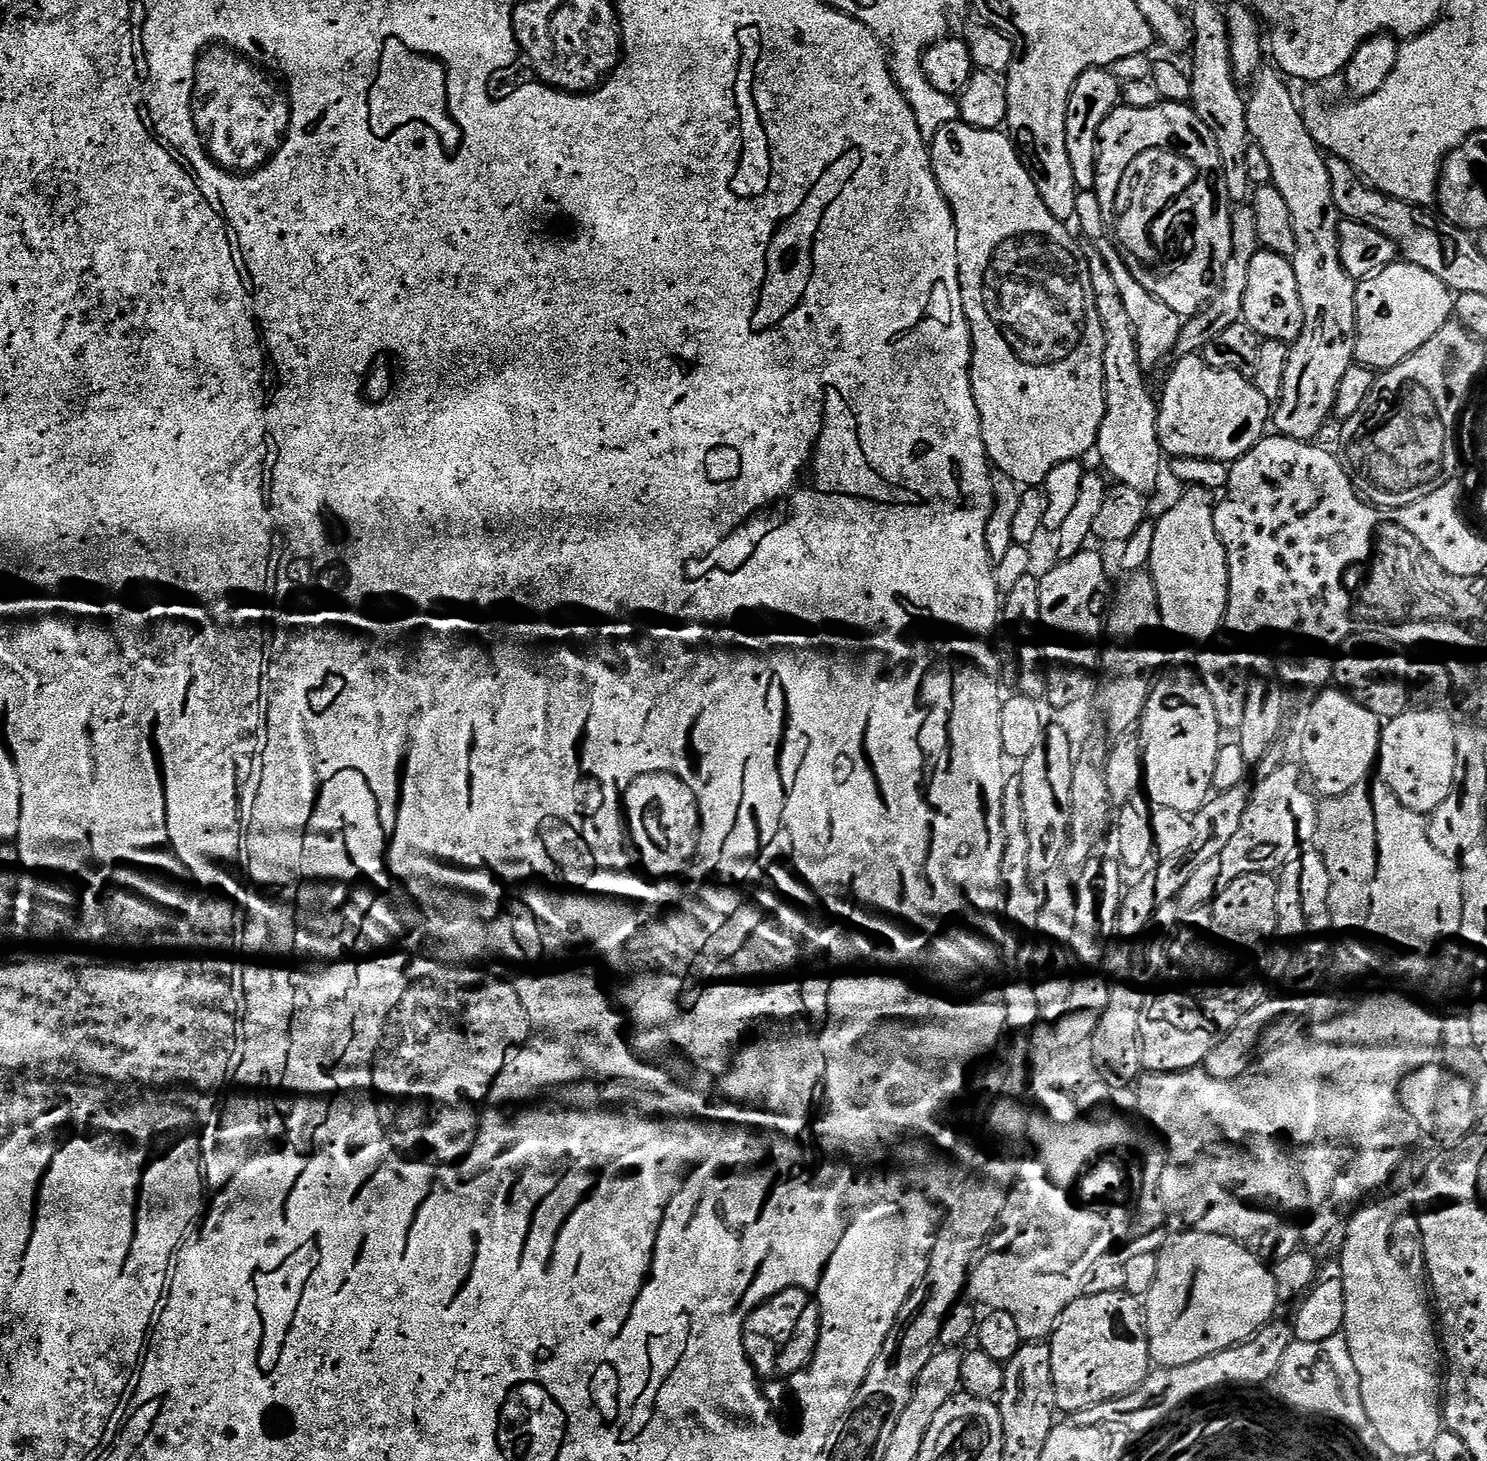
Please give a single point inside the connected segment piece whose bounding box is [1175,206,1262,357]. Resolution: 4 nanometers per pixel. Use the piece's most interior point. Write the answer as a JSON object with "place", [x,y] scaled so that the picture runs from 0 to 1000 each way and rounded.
{"place":[825,211]}

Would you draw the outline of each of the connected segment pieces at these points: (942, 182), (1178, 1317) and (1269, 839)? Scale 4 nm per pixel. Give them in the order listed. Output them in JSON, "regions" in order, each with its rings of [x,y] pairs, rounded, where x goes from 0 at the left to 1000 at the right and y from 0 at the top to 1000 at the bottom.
{"regions":[[[[644,84],[633,86],[633,89],[631,89],[629,94],[625,97],[625,103],[629,124],[636,138],[640,142],[644,157],[644,185],[647,209],[654,227],[654,266],[660,289],[660,300],[664,309],[664,314],[672,322],[673,320],[679,328],[689,331],[686,333],[699,333],[706,324],[706,322],[709,322],[709,319],[714,319],[714,316],[726,315],[732,309],[734,310],[736,307],[739,293],[744,282],[744,267],[742,264],[742,252],[742,227],[741,218],[738,216],[738,209],[736,209],[733,182],[728,175],[727,165],[724,163],[723,164],[718,159],[719,154],[716,151],[709,149],[709,146],[703,144],[703,138],[701,138],[701,133],[698,133],[698,127],[695,127],[695,122],[691,118],[691,115],[687,110],[686,105],[683,103],[680,93],[672,89],[664,90]]],[[[801,842],[794,844],[779,855],[779,875],[776,875],[776,880],[771,888],[772,921],[775,932],[781,936],[798,935],[842,916],[856,905],[858,893],[861,892],[855,868],[843,855],[841,857],[839,853],[826,846]]],[[[863,523],[849,535],[842,545],[843,553],[836,556],[834,567],[824,576],[824,579],[811,593],[806,593],[800,604],[792,608],[792,619],[794,622],[804,623],[814,619],[821,611],[838,598],[860,598],[877,579],[886,574],[885,567],[888,565],[888,550],[882,541],[874,537],[875,526],[872,523]]]]}

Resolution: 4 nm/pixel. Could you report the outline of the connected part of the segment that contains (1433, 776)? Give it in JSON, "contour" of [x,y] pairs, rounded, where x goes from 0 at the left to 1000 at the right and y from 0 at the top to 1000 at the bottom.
{"contour":[[[952,485],[944,487],[930,496],[928,502],[928,520],[927,521],[927,533],[937,541],[937,543],[948,554],[956,557],[962,557],[976,546],[980,539],[980,529],[983,521],[980,516],[980,498],[976,493],[974,486],[968,485]]]}

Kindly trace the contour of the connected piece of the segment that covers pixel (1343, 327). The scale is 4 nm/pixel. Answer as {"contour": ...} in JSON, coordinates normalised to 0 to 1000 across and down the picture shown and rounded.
{"contour":[[[853,45],[844,53],[841,58],[842,66],[839,66],[839,92],[844,101],[851,105],[855,120],[855,128],[859,129],[868,141],[872,170],[868,176],[870,188],[873,190],[874,203],[877,210],[876,229],[868,236],[865,251],[863,268],[857,279],[857,293],[862,298],[880,303],[890,293],[893,284],[896,284],[898,270],[901,267],[902,259],[911,251],[912,246],[912,195],[908,187],[904,184],[901,176],[901,144],[898,143],[898,134],[896,131],[896,120],[893,118],[893,110],[885,95],[877,83],[877,77],[873,68],[866,61],[867,55],[857,46]]]}

